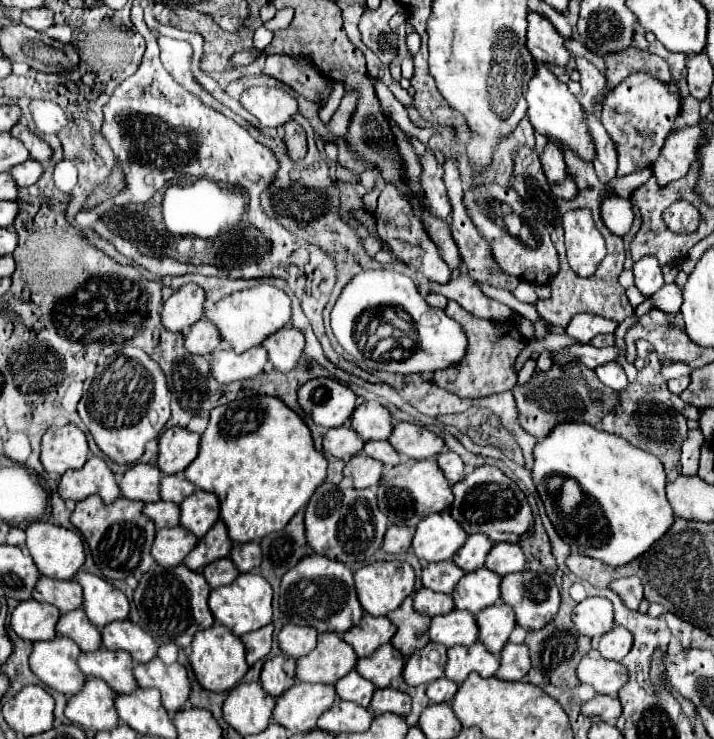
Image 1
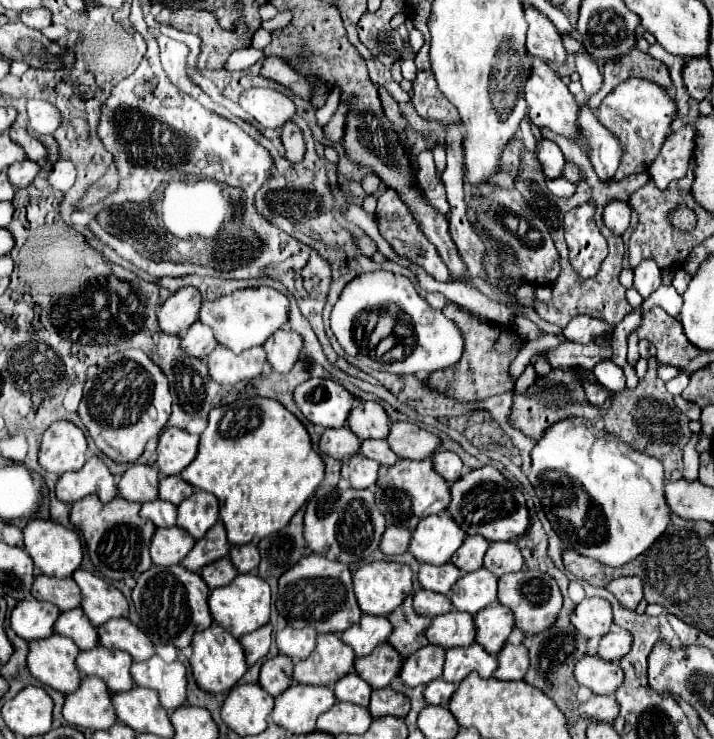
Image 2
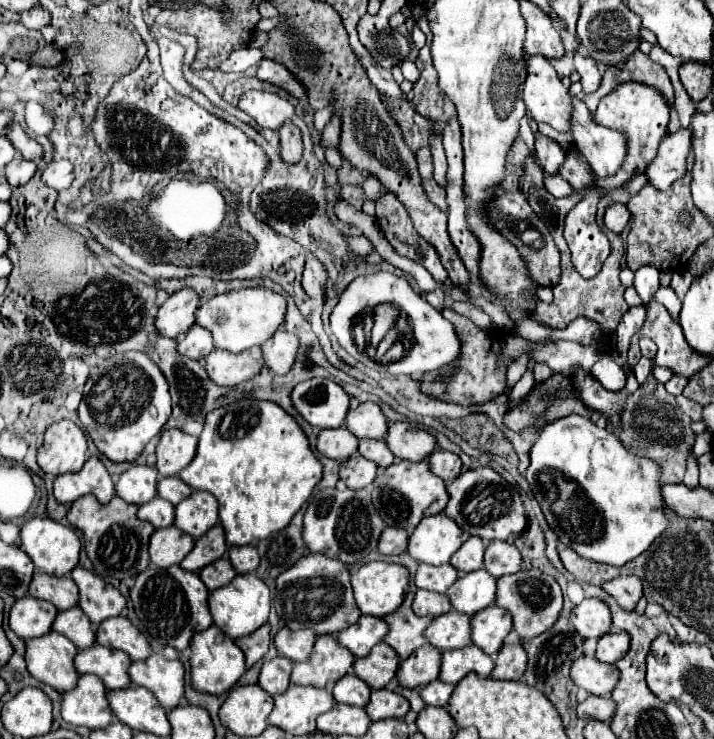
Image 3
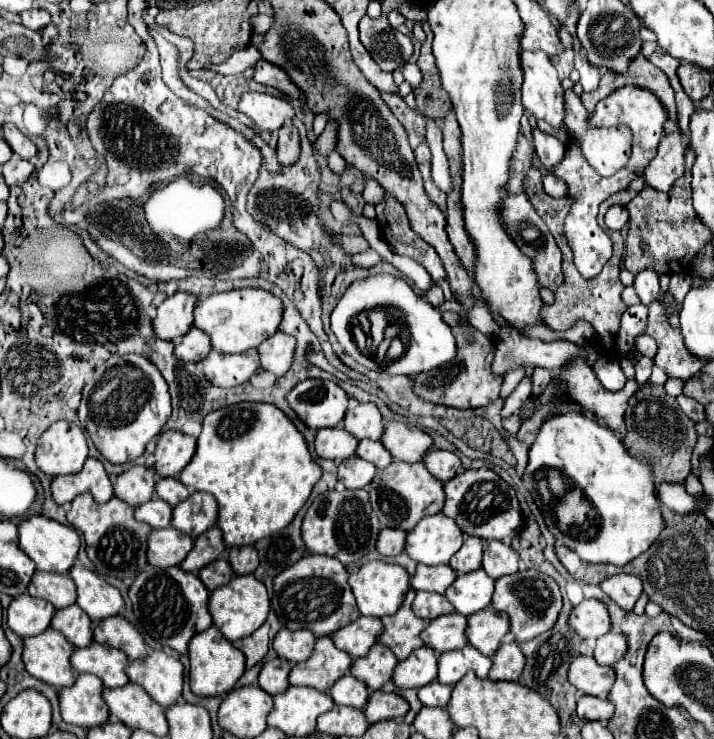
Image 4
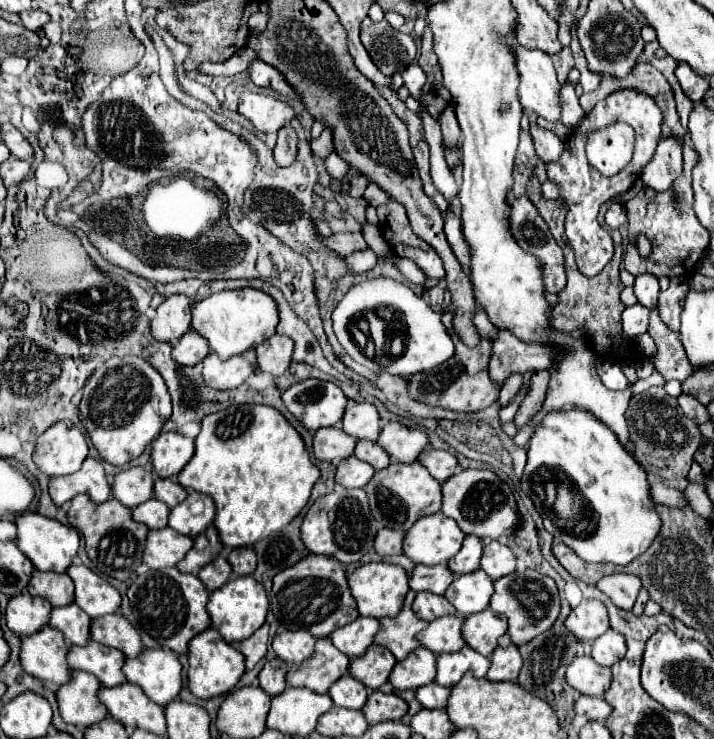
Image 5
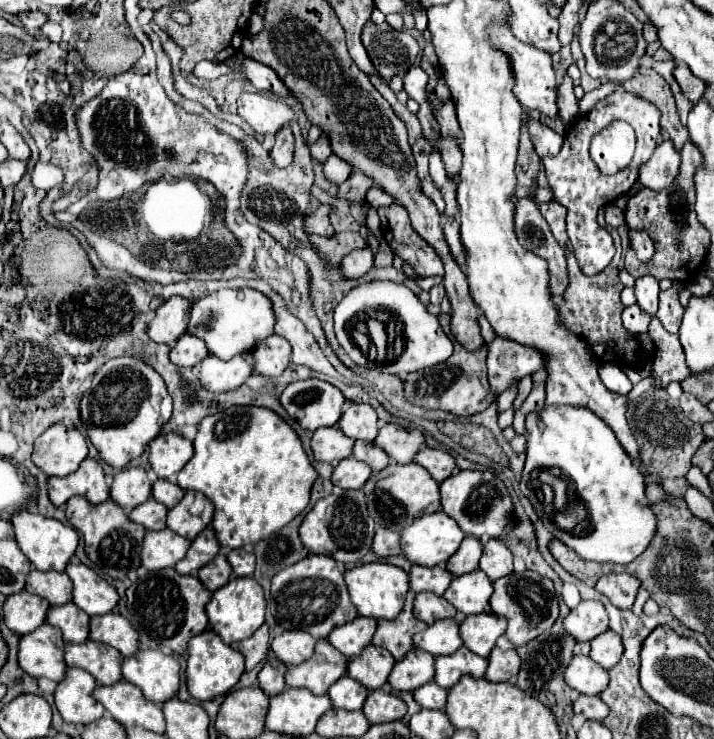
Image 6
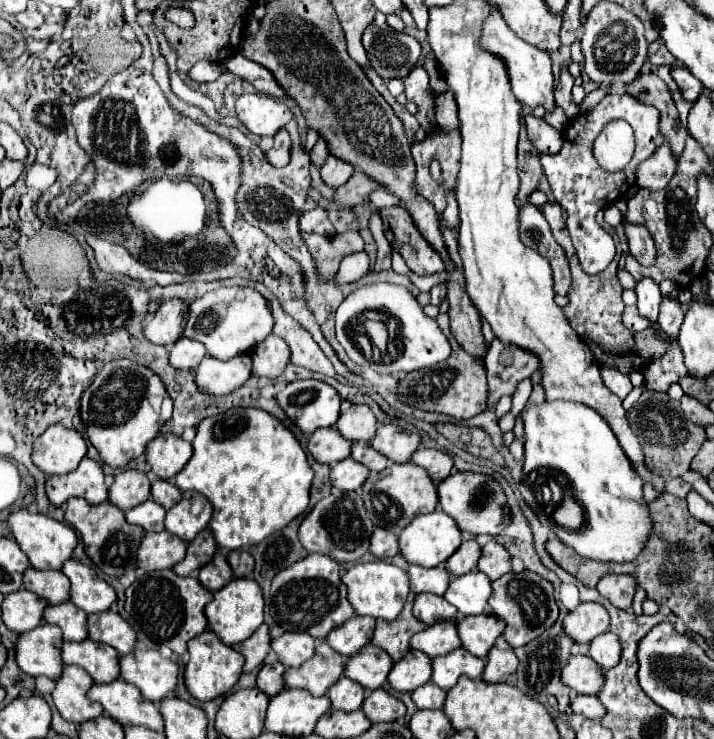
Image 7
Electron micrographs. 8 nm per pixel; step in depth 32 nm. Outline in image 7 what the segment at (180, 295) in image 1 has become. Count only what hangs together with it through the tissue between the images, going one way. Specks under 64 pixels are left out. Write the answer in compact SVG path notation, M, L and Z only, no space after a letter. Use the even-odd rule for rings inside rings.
M172 298L160 304L152 322L144 326L144 336L154 344L172 346L184 332L186 320L188 320L188 304L180 298Z

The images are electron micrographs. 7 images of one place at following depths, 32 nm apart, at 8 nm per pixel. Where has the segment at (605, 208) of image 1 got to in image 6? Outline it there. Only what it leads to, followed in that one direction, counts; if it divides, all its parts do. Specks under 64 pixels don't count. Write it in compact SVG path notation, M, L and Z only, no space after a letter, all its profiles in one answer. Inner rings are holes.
M608 206L606 208L606 224L612 226L612 228L618 228L620 224L624 224L626 218L624 218L624 212L618 208L618 206Z

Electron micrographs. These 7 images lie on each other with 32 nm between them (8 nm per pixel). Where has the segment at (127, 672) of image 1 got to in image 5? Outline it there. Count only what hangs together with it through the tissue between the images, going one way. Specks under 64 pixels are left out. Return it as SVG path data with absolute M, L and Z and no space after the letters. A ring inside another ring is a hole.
M88 642L86 646L72 646L68 654L68 664L72 670L84 670L94 674L102 686L120 686L126 682L122 666L126 656L116 648L102 646L98 642Z

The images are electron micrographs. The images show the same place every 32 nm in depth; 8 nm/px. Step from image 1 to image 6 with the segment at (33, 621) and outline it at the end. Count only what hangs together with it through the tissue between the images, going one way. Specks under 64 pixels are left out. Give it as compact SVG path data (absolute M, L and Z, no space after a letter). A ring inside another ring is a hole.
M20 592L8 596L4 604L4 622L18 636L30 634L46 622L50 604L48 600L34 596L30 592Z

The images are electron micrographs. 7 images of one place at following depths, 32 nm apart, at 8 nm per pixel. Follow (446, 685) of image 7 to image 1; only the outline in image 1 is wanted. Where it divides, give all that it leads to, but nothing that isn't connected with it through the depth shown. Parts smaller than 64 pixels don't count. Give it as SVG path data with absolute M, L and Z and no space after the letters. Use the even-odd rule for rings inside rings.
M482 642L474 646L454 646L448 648L448 664L446 664L446 678L456 684L462 684L470 672L478 672L484 678L490 678L500 668L500 658L488 652Z

